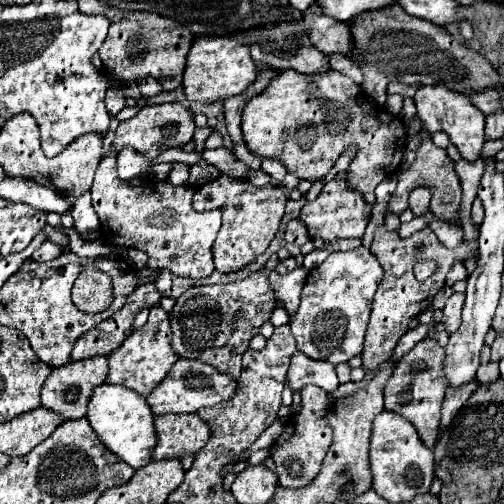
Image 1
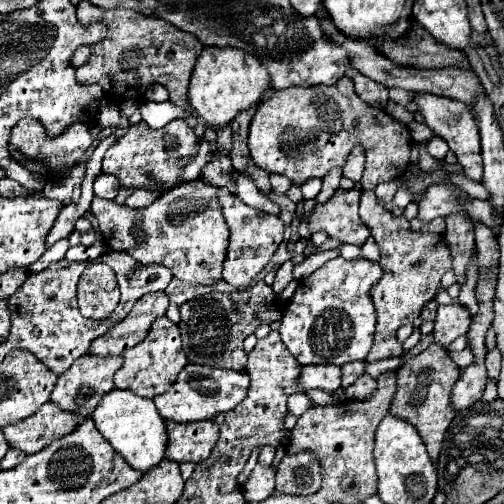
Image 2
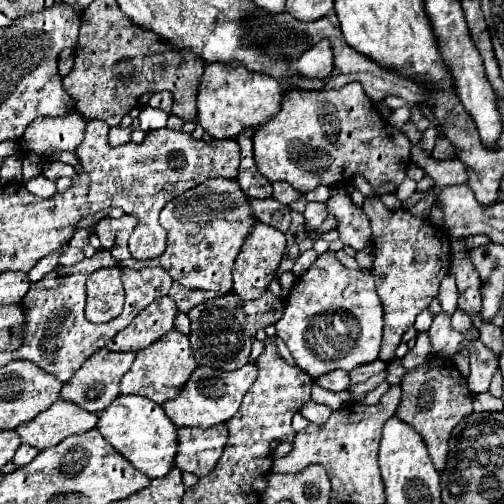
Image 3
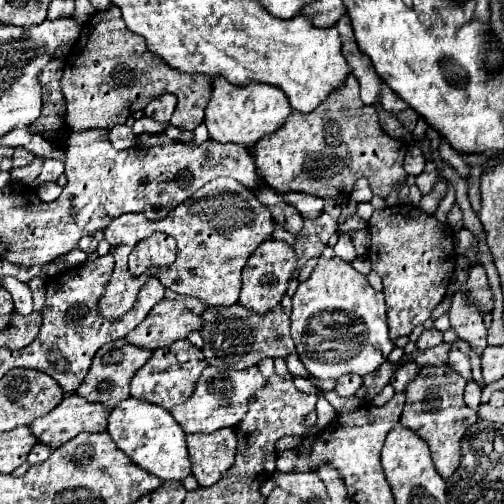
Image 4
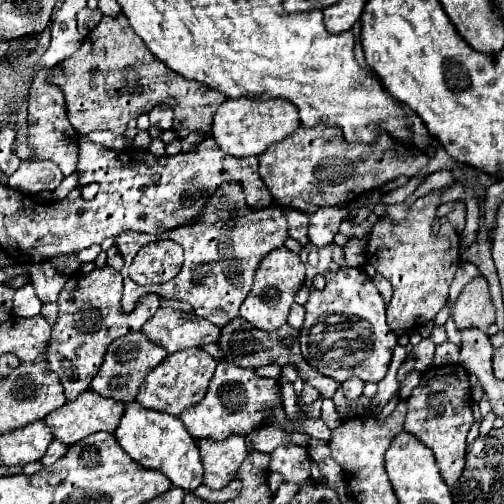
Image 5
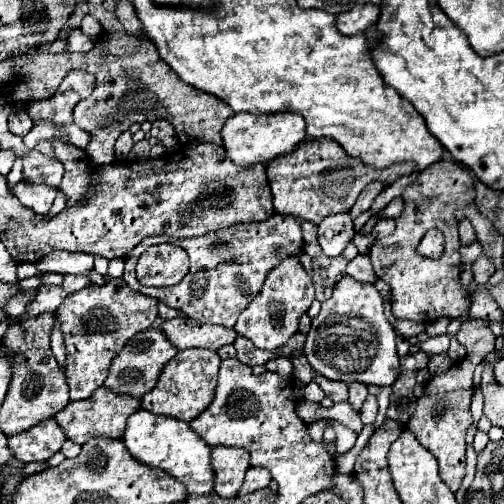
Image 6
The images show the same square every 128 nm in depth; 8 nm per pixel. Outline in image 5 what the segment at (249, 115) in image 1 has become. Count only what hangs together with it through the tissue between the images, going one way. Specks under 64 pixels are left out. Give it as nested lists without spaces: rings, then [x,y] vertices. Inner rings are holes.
[[[316,124],[312,128],[296,128],[292,136],[284,138],[266,148],[258,156],[260,160],[260,178],[270,188],[276,206],[288,206],[302,212],[314,212],[320,206],[346,206],[352,198],[358,198],[362,192],[382,188],[386,182],[398,176],[416,176],[428,166],[426,154],[422,162],[416,162],[408,146],[392,140],[388,134],[380,134],[374,144],[360,144],[344,140],[340,128],[328,124]]]

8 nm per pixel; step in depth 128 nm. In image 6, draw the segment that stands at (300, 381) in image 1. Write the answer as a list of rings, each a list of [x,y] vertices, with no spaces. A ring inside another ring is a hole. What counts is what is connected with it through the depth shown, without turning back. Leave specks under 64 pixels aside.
[[[352,382],[352,384],[348,384],[348,402],[352,404],[352,408],[360,410],[362,402],[366,400],[366,396],[368,396],[366,384],[360,384],[360,382]]]

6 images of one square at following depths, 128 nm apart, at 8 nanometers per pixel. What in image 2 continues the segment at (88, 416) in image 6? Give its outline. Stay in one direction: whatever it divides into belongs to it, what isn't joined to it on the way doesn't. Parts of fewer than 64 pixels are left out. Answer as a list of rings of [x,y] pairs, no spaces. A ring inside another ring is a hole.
[[[46,402],[40,412],[28,416],[28,420],[20,420],[12,426],[6,426],[2,432],[10,448],[22,450],[26,454],[36,454],[52,440],[66,436],[72,428],[76,428],[78,416],[56,408],[52,402]]]

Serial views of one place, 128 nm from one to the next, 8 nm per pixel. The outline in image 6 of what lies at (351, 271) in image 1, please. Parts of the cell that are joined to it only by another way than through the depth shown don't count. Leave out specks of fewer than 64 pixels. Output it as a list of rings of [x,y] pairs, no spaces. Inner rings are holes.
[[[348,274],[342,276],[334,286],[332,298],[322,302],[320,314],[312,318],[304,344],[304,356],[310,366],[328,380],[394,384],[400,374],[400,358],[396,354],[396,332],[384,318],[382,304],[384,300],[374,284],[358,282]]]

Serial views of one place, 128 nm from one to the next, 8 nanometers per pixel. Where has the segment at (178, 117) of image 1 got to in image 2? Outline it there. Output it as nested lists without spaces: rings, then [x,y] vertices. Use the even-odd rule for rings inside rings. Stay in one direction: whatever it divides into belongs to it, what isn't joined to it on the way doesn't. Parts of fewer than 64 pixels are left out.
[[[176,118],[158,130],[152,130],[146,122],[132,124],[128,126],[128,132],[108,148],[102,160],[102,172],[118,176],[124,186],[152,188],[152,190],[174,188],[180,184],[180,174],[182,174],[182,168],[178,168],[178,158],[194,154],[196,144],[198,138],[194,130],[182,118]]]

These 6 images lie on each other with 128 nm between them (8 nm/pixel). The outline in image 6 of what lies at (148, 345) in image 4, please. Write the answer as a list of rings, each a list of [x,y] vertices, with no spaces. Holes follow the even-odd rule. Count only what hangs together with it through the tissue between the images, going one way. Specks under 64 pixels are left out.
[[[172,318],[166,320],[160,330],[168,338],[168,342],[178,348],[210,348],[218,350],[224,344],[232,344],[236,338],[236,332],[232,328],[224,326],[200,326],[192,322],[190,318]]]

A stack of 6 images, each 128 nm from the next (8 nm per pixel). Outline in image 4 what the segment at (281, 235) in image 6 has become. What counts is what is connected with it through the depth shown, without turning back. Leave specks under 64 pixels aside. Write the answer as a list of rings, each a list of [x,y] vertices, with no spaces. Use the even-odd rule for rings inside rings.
[[[220,178],[220,186],[224,186],[220,194],[200,200],[184,200],[158,222],[152,222],[142,214],[122,214],[108,224],[108,228],[104,230],[104,240],[112,244],[108,236],[112,236],[116,228],[120,228],[120,232],[128,228],[128,232],[132,232],[136,240],[148,238],[152,232],[166,232],[176,240],[178,252],[172,266],[160,268],[160,282],[178,294],[200,298],[208,306],[232,306],[240,296],[240,272],[244,268],[244,260],[256,250],[262,240],[268,240],[272,236],[274,218],[268,208],[264,208],[264,204],[260,204],[256,196],[252,196],[252,192],[248,192],[248,188],[240,182],[234,180],[232,190],[228,180]],[[128,274],[128,276],[110,278],[98,302],[98,314],[106,320],[120,318],[124,312],[132,308],[142,284],[144,284],[144,276]]]

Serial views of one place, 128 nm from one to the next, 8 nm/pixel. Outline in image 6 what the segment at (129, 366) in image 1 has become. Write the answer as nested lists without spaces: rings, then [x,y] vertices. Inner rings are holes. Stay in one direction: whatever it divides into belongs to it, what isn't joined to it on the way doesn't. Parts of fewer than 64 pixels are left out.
[[[208,348],[182,350],[162,368],[156,386],[148,394],[144,394],[140,404],[148,412],[190,422],[212,402],[218,368],[220,368],[220,356],[214,350],[208,350]]]

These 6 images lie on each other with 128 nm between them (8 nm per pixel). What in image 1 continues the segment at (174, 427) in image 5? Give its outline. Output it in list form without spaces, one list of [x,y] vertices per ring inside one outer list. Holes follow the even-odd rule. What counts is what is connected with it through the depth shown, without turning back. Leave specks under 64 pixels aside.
[[[100,384],[94,388],[90,402],[88,402],[88,412],[86,418],[100,438],[100,442],[114,452],[118,458],[122,458],[126,464],[130,464],[134,470],[142,468],[144,464],[150,462],[152,450],[156,446],[156,430],[152,424],[152,410],[146,404],[146,398],[136,394],[134,390],[128,390],[124,386],[110,386],[110,384]]]

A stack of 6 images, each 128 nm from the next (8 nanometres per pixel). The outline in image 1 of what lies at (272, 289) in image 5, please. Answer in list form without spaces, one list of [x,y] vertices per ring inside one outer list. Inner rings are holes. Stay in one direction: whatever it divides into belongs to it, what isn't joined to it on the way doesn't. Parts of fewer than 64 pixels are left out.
[[[218,176],[216,180],[198,186],[194,190],[192,208],[198,212],[224,208],[222,212],[222,228],[214,240],[212,254],[216,270],[234,272],[244,268],[248,262],[254,262],[258,254],[262,254],[274,234],[278,232],[280,218],[286,208],[286,194],[280,186],[254,186],[248,180],[236,180],[230,176]]]

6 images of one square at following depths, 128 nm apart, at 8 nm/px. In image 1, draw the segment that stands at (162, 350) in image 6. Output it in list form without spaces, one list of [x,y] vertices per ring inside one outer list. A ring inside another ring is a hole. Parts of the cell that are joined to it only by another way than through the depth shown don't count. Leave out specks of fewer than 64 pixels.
[[[94,356],[94,358],[68,362],[66,366],[54,368],[40,390],[40,400],[42,400],[40,406],[60,414],[64,420],[82,418],[86,414],[86,404],[88,404],[88,396],[92,394],[92,388],[104,384],[104,380],[106,380],[106,374],[108,374],[106,364],[108,364],[106,356]]]

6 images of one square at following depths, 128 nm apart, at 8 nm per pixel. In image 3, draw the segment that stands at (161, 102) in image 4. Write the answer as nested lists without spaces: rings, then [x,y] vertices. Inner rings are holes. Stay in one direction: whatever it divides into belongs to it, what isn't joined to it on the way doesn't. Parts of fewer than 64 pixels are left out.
[[[158,92],[150,98],[150,106],[156,106],[156,108],[162,108],[170,114],[170,108],[172,108],[172,94],[170,92]]]

